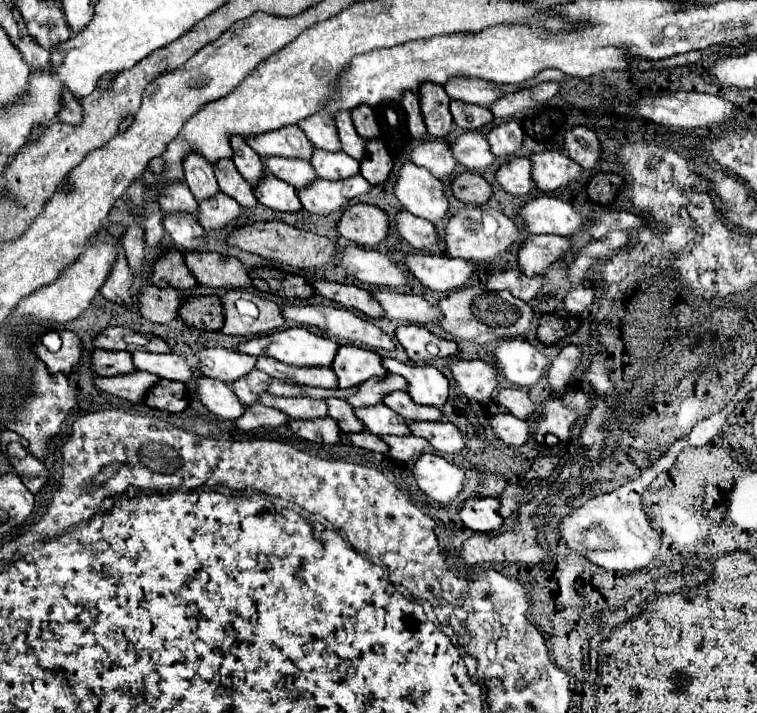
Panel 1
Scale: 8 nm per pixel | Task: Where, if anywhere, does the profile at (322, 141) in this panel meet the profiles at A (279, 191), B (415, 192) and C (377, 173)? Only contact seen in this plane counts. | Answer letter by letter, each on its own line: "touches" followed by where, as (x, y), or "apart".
A: apart
B: apart
C: apart

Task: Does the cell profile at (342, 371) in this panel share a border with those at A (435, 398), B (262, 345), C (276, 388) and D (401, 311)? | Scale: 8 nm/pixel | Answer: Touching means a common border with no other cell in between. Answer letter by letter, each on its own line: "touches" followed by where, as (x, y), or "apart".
A: touches (383, 365)
B: touches (334, 356)
C: touches (346, 388)
D: apart

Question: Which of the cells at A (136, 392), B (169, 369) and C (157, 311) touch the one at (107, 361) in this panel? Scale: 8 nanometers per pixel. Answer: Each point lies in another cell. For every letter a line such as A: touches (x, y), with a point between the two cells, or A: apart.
A: touches (115, 374)
B: touches (132, 362)
C: apart

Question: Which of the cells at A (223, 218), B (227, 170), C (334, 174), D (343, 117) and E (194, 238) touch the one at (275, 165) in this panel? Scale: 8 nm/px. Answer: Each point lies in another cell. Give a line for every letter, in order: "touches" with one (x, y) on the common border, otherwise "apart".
A: apart
B: apart
C: touches (312, 168)
D: apart
E: apart

